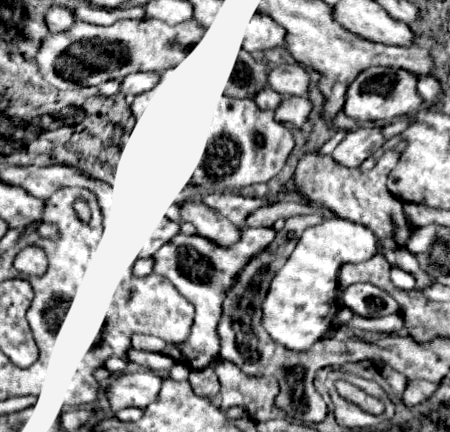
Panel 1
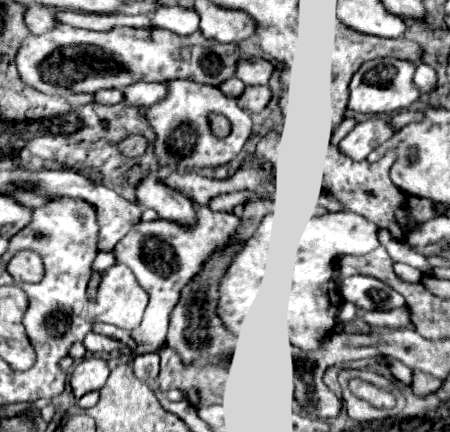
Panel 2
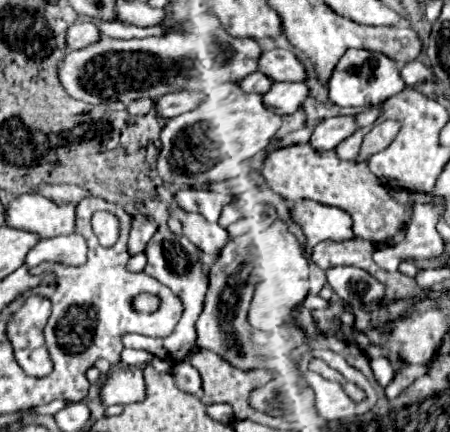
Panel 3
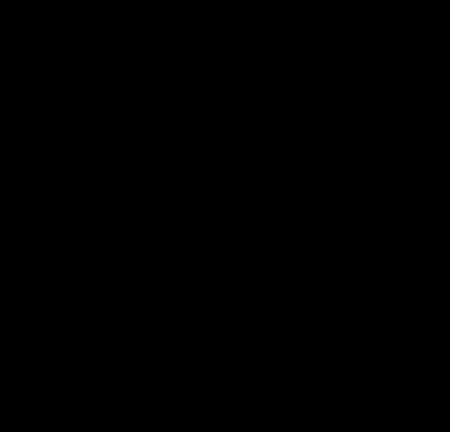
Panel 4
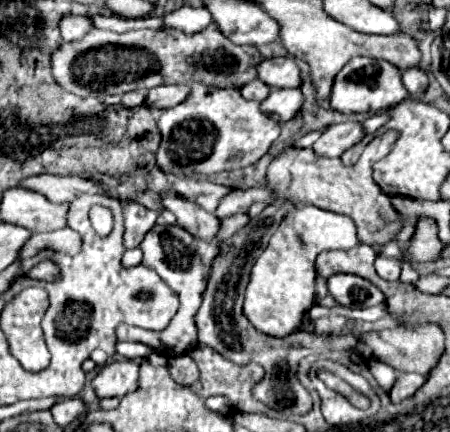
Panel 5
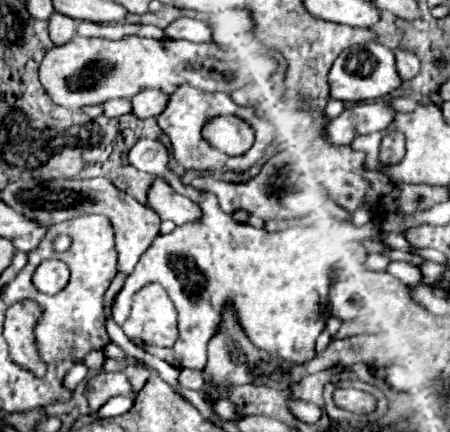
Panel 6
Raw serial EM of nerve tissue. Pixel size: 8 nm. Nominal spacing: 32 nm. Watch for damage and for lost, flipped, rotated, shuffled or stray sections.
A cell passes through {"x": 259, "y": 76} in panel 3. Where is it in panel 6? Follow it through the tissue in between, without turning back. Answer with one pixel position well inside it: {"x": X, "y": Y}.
{"x": 247, "y": 97}

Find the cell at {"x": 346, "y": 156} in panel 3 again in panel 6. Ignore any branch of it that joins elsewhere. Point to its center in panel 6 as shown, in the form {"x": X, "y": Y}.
{"x": 435, "y": 153}

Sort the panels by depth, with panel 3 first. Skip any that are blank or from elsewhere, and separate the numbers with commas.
3, 5, 1, 2, 6

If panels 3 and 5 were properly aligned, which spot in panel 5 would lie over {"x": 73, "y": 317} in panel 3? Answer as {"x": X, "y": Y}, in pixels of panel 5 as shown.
{"x": 70, "y": 309}

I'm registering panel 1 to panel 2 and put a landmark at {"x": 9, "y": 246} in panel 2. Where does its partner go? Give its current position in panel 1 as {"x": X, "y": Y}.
{"x": 15, "y": 239}

